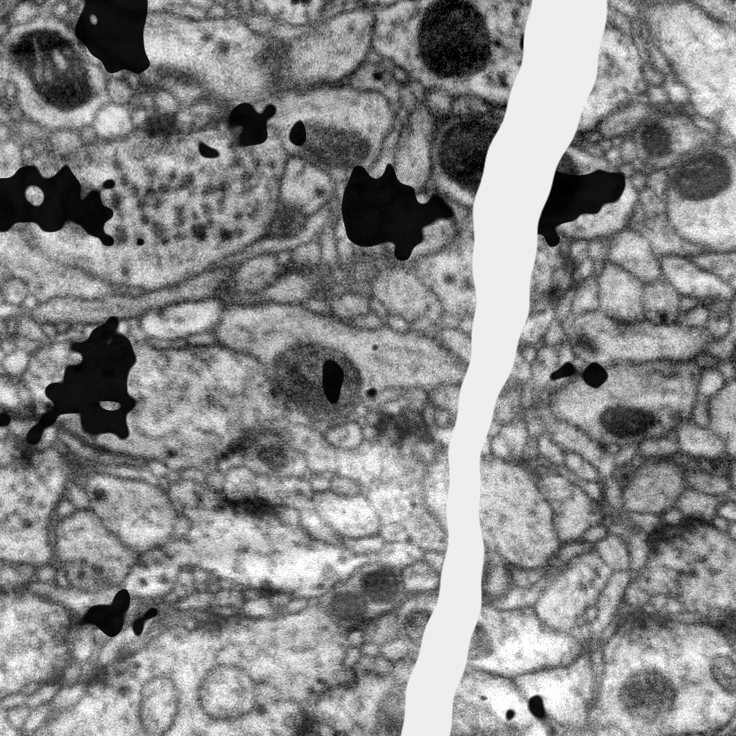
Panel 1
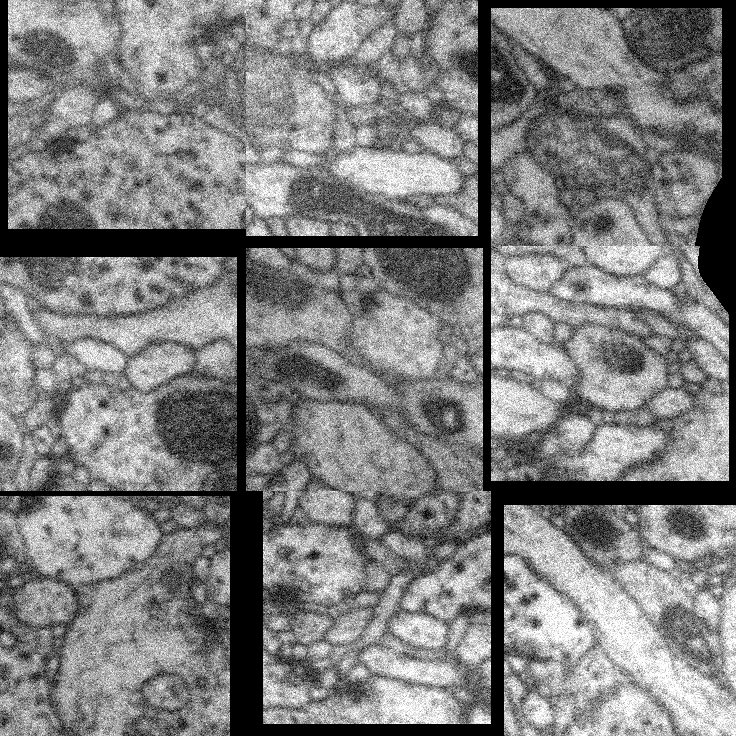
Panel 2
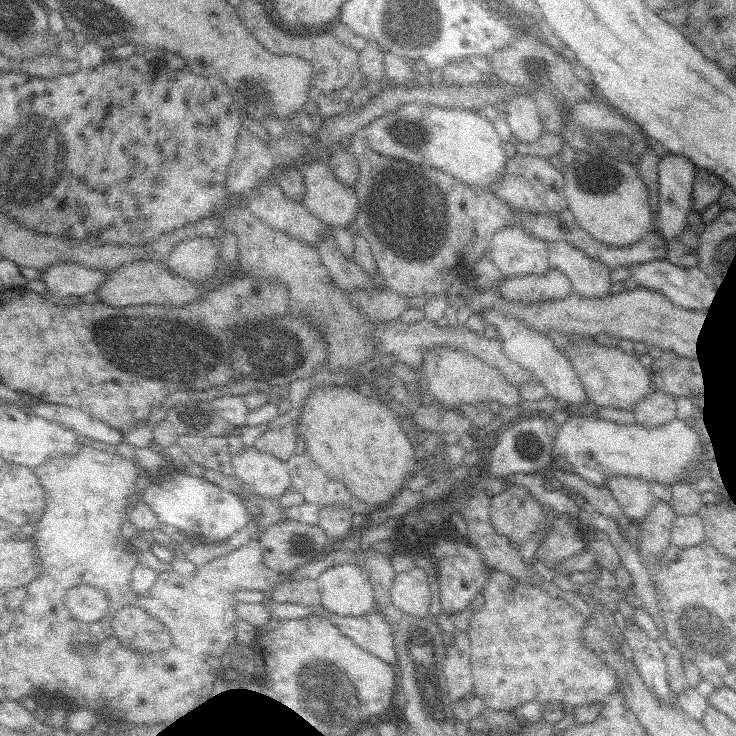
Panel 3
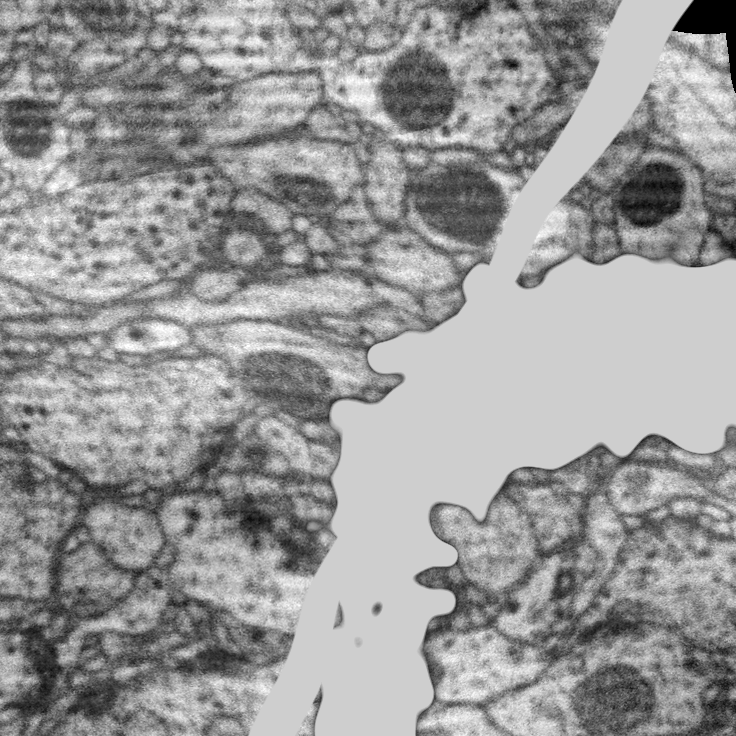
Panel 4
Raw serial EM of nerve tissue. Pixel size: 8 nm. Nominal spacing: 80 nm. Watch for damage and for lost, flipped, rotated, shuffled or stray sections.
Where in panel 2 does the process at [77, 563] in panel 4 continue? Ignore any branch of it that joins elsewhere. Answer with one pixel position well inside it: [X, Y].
[40, 603]

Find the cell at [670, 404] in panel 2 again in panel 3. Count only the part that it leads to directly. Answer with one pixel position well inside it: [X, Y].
[657, 409]

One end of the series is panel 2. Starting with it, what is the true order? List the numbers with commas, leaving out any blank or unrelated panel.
2, 3, 1, 4

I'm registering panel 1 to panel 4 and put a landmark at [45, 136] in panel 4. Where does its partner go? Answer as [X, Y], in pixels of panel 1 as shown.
[80, 77]

